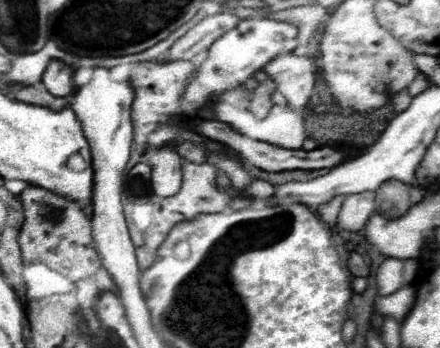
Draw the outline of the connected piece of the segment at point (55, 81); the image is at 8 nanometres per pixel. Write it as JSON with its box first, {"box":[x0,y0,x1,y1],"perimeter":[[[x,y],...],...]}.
{"box":[42,60,74,98],"perimeter":[[[54,60],[48,64],[44,76],[42,76],[42,84],[44,88],[52,94],[52,96],[58,96],[58,98],[68,98],[72,94],[72,88],[74,88],[74,82],[72,82],[72,70]]]}

